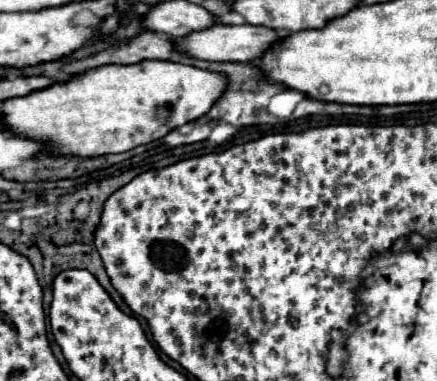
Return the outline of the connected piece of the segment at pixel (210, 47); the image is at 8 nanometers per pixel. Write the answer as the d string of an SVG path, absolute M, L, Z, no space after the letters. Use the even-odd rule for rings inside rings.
M216 23L202 31L192 31L180 39L174 39L174 47L178 53L194 57L194 59L206 59L206 61L236 61L236 63L250 63L258 59L272 43L276 43L280 37L270 27L256 27L256 25L222 25Z

